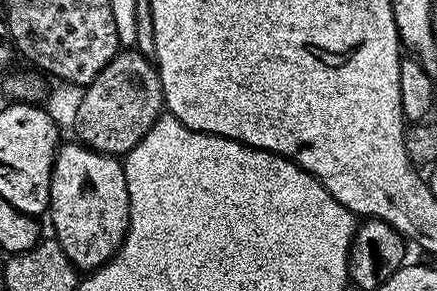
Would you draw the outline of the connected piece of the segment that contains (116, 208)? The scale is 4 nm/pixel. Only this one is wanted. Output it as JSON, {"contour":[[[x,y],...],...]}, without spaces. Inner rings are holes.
{"contour":[[[81,143],[63,144],[54,158],[54,170],[50,176],[50,204],[48,218],[54,224],[53,236],[62,245],[62,250],[79,271],[93,271],[114,258],[126,237],[130,222],[130,196],[126,186],[126,171],[119,158],[109,153],[95,153]]]}

